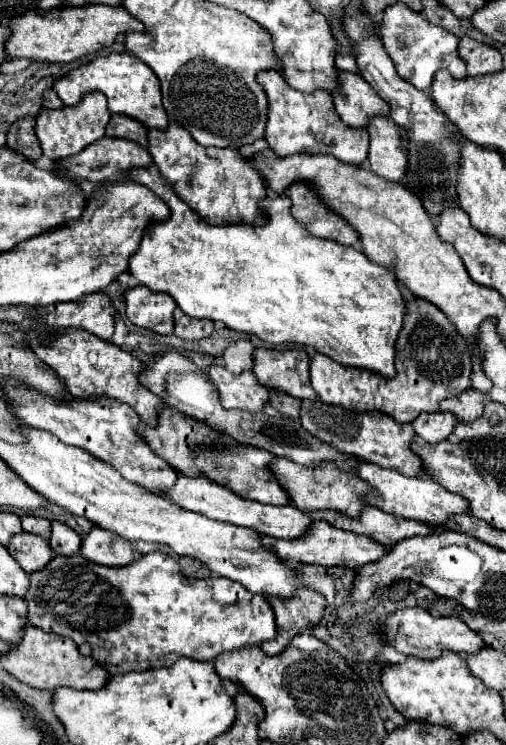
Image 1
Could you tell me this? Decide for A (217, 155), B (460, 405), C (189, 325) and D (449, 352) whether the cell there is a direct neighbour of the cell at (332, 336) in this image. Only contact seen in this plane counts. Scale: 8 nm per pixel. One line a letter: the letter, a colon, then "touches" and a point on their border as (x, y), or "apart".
A: touches (206, 220)
B: apart
C: touches (195, 317)
D: touches (357, 366)

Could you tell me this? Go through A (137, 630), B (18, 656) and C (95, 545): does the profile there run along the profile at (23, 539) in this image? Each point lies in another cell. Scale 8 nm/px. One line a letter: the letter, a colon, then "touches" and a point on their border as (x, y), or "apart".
A: touches (42, 567)
B: apart
C: apart

